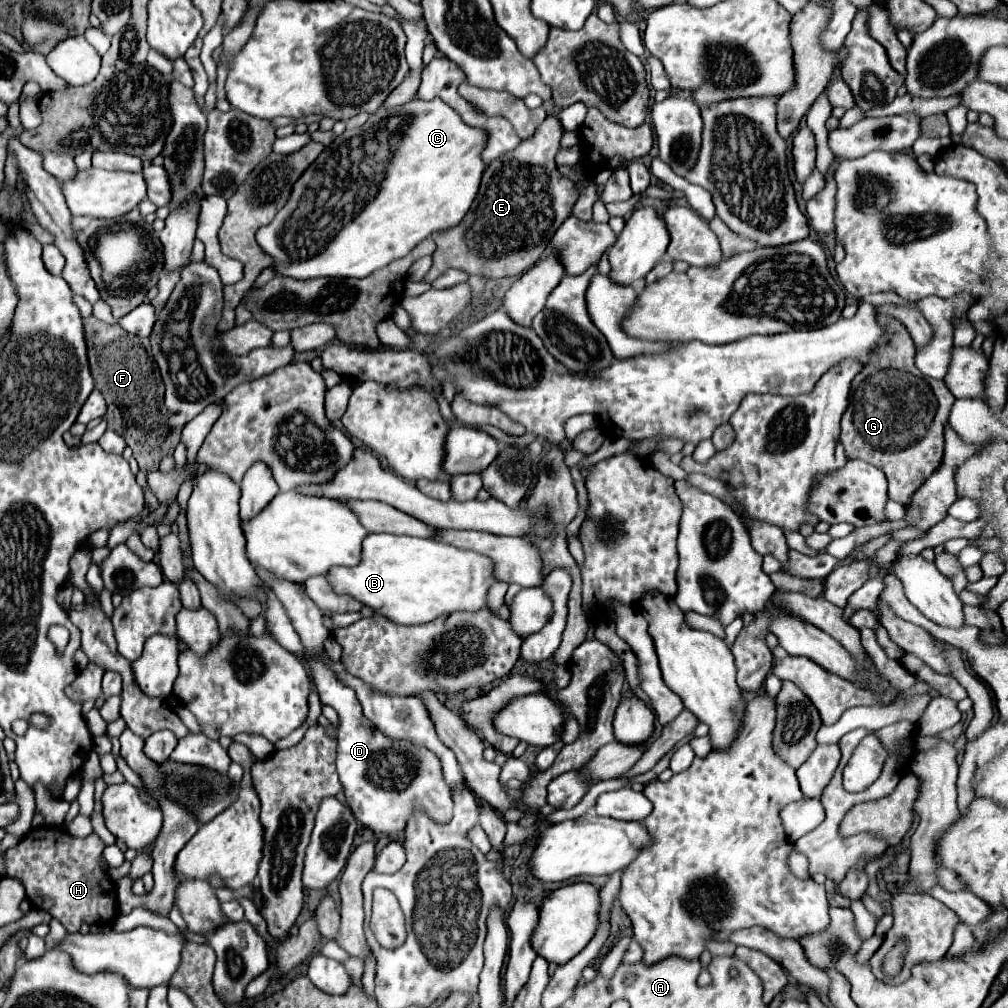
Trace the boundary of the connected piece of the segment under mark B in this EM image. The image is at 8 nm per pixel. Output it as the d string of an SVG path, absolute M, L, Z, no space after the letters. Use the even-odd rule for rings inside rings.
M387 533L367 535L363 539L361 561L355 567L329 569L325 577L335 593L355 597L377 615L399 625L427 623L459 609L477 611L485 607L487 589L495 581L491 577L491 561L479 553L443 545L433 539Z

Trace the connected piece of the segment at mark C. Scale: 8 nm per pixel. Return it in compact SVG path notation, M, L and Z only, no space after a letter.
M435 97L431 101L413 99L407 105L399 105L399 109L379 109L377 113L373 113L367 119L365 125L361 125L359 129L351 129L351 131L347 129L341 137L335 137L331 141L331 145L325 147L325 151L315 159L315 163L311 167L307 167L307 171L295 183L287 205L275 215L271 225L265 225L263 229L257 231L257 243L263 247L263 251L267 251L273 257L273 261L275 261L273 267L275 267L277 275L287 275L287 277L293 277L293 279L367 277L375 269L381 269L387 263L391 263L399 257L405 257L417 243L421 243L429 235L433 235L437 231L453 229L455 225L461 223L461 219L469 211L469 207L471 207L471 203L477 195L479 183L481 183L481 175L483 175L483 169L485 169L485 161L483 161L481 155L483 155L485 147L487 147L487 131L467 125L455 113L455 109L451 109L445 101L439 101L439 97Z

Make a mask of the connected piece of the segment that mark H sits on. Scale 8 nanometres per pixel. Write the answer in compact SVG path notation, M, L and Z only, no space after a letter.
M41 825L31 829L13 849L5 851L5 877L21 879L31 905L49 911L69 933L79 931L81 923L113 923L119 909L115 883L99 867L103 847L97 835L79 839L61 827Z

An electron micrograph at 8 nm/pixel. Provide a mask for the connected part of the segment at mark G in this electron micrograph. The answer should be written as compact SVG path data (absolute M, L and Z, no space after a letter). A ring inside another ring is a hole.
M883 313L879 315L879 321L891 325L891 341L879 349L879 357L875 357L871 365L865 365L861 369L863 375L859 373L851 383L851 401L841 419L841 443L845 445L849 459L861 459L881 469L889 481L889 499L907 505L907 499L943 461L941 425L947 423L955 397L943 381L923 377L915 371L915 343L905 325Z

